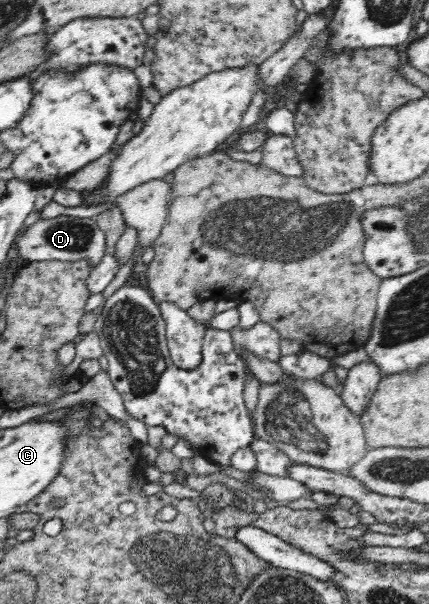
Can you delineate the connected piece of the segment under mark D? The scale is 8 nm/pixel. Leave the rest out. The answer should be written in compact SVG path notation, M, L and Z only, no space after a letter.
M60 215L49 220L37 220L17 239L17 247L19 247L20 256L27 259L28 262L87 260L91 269L111 251L107 247L106 235L97 225L97 215L89 218Z

